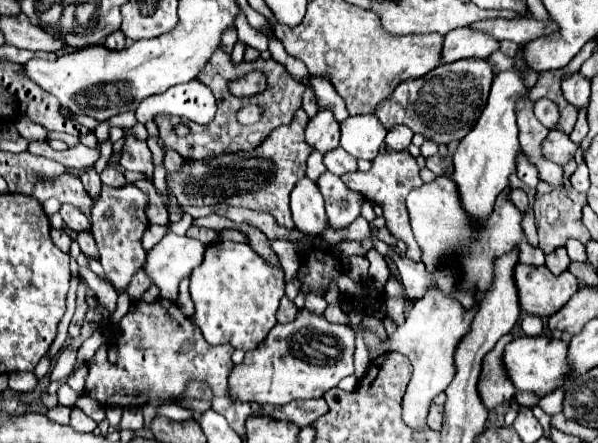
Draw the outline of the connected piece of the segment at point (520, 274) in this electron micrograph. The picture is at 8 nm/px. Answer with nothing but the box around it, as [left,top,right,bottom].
[513,265,579,317]

